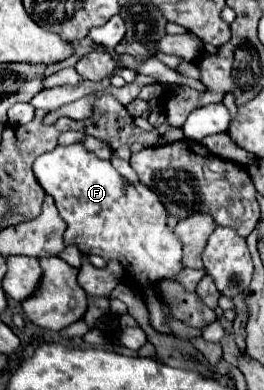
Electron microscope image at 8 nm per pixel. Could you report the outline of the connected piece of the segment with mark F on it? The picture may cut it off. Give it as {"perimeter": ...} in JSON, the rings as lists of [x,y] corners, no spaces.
{"perimeter":[[[57,145],[53,151],[39,155],[33,163],[33,173],[45,193],[55,199],[59,215],[67,223],[65,245],[77,245],[81,253],[121,263],[123,273],[143,291],[151,327],[159,333],[171,333],[167,325],[171,305],[157,295],[155,285],[161,281],[175,281],[185,265],[181,261],[183,245],[167,225],[169,213],[159,197],[141,181],[125,181],[111,161],[99,159],[83,145]]]}

